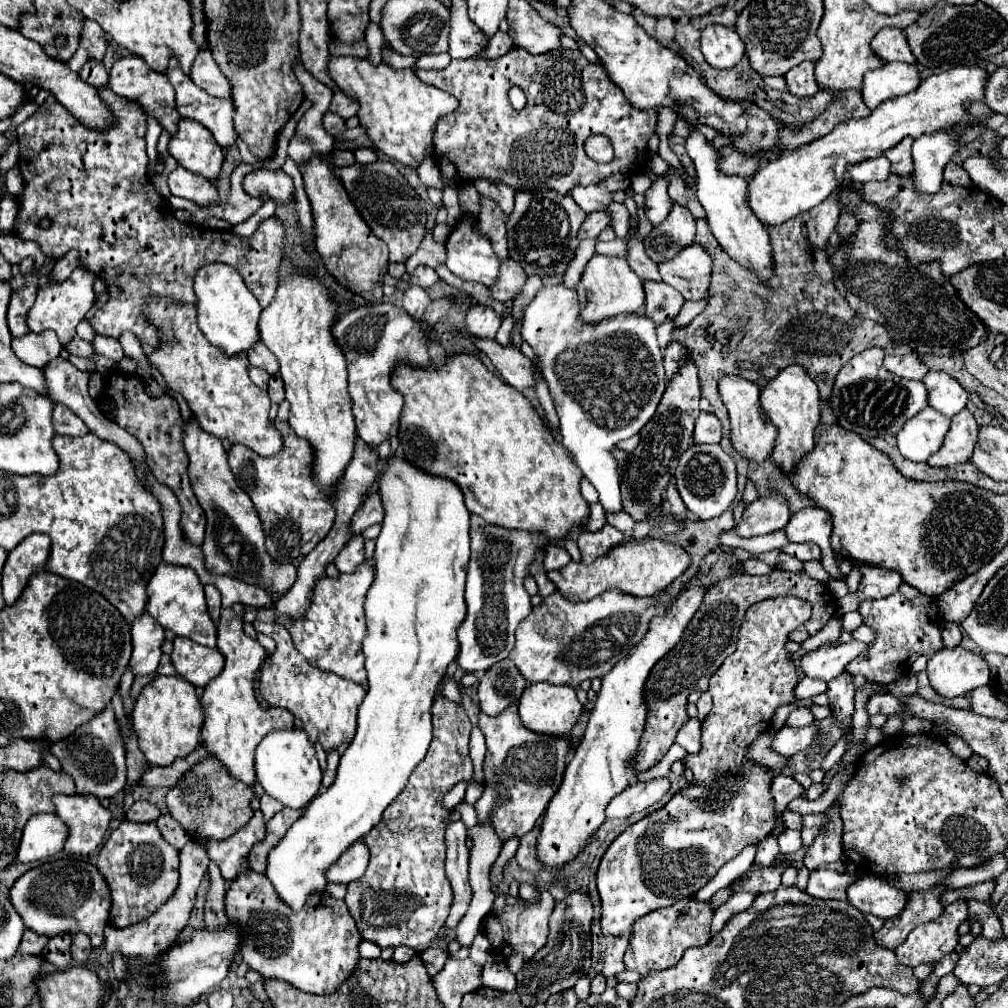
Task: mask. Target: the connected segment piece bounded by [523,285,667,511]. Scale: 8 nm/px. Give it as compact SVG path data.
M549 285L543 287L525 309L523 339L539 355L539 369L555 399L557 415L561 421L559 431L565 449L583 471L583 477L587 477L597 487L599 503L607 511L621 511L619 475L617 467L611 465L611 447L617 441L629 439L641 431L641 427L653 417L667 385L663 371L663 353L657 343L653 321L641 313L621 313L601 319L597 325L587 325L579 317L577 291L565 285Z

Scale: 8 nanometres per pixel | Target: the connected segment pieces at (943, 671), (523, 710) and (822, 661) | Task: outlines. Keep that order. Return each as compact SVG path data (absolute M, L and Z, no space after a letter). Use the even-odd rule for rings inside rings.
M963 647L937 651L927 663L927 673L931 687L943 697L961 697L989 683L987 663Z
M551 683L527 685L517 707L519 707L521 721L527 723L527 729L547 733L547 735L569 735L583 711L583 705L579 703L575 689L565 687L565 685L551 685Z
M851 639L849 643L837 645L837 647L819 647L801 659L801 671L807 677L817 677L817 679L835 679L839 671L847 667L855 657L865 653L869 649L869 643L861 643Z

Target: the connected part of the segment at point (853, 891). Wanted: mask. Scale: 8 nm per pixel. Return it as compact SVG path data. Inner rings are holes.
M877 875L861 877L847 889L847 895L849 903L855 905L859 911L877 915L881 919L899 917L907 903L907 893Z

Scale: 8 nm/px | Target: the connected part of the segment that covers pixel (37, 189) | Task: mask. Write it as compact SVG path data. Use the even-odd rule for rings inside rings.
M49 97L43 107L31 117L27 117L17 127L19 139L19 171L25 179L25 189L17 197L19 199L19 215L15 223L15 233L21 239L37 241L45 255L63 257L69 249L81 251L81 265L101 277L107 283L109 301L97 311L97 315L89 321L91 327L107 337L119 337L123 331L135 331L143 343L145 355L153 353L159 345L159 331L155 331L153 323L149 323L143 313L145 299L149 295L171 297L177 303L197 305L197 295L193 289L195 273L209 263L227 263L241 271L245 285L259 299L261 307L267 307L277 291L277 273L283 259L285 247L285 227L275 217L269 217L259 223L257 231L251 237L235 235L233 231L215 231L211 227L201 227L185 221L177 221L169 201L165 201L157 189L151 185L147 177L147 153L145 153L145 113L137 103L129 103L127 99L109 99L109 107L119 117L119 123L109 133L95 133L83 127L69 111L59 107L55 97ZM49 217L51 227L41 229L39 219Z

